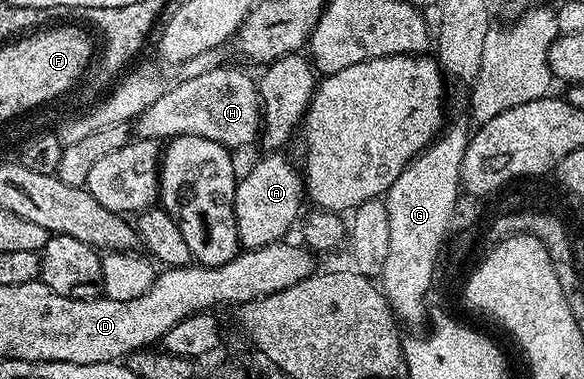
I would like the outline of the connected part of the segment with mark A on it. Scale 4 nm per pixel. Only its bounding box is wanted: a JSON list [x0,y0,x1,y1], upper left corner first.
[235,153,305,249]

